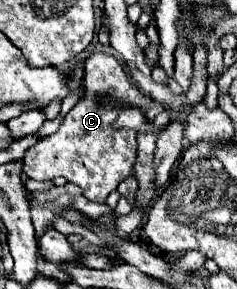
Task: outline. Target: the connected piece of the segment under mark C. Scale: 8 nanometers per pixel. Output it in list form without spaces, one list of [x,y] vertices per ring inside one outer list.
[[[93,53],[85,61],[83,97],[65,115],[61,127],[53,135],[41,139],[37,145],[25,151],[23,171],[37,181],[65,177],[69,183],[75,183],[87,199],[97,203],[105,201],[125,177],[133,175],[133,165],[137,159],[137,133],[133,133],[133,129],[113,125],[117,113],[125,107],[135,107],[149,119],[163,111],[157,101],[149,101],[149,97],[145,97],[145,93],[133,85],[133,79],[127,75],[117,57],[111,53]]]

